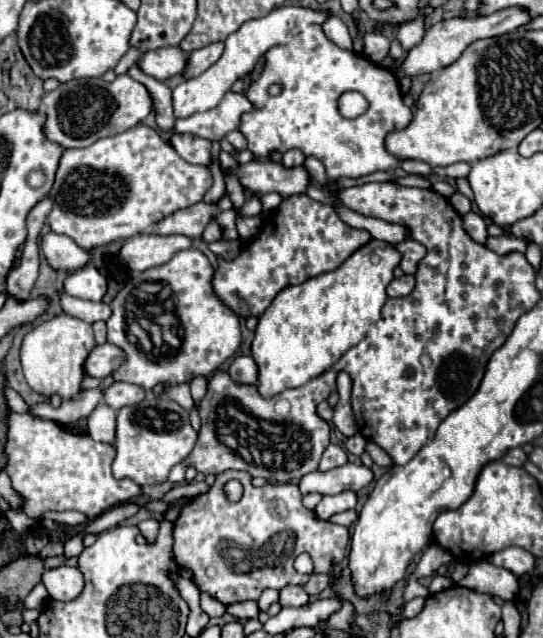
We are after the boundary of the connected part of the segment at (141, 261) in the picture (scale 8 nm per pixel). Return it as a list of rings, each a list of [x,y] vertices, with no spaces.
[[[143,233],[125,241],[121,247],[121,257],[131,271],[145,271],[157,265],[163,265],[181,249],[189,249],[191,239],[183,235],[153,235]]]

